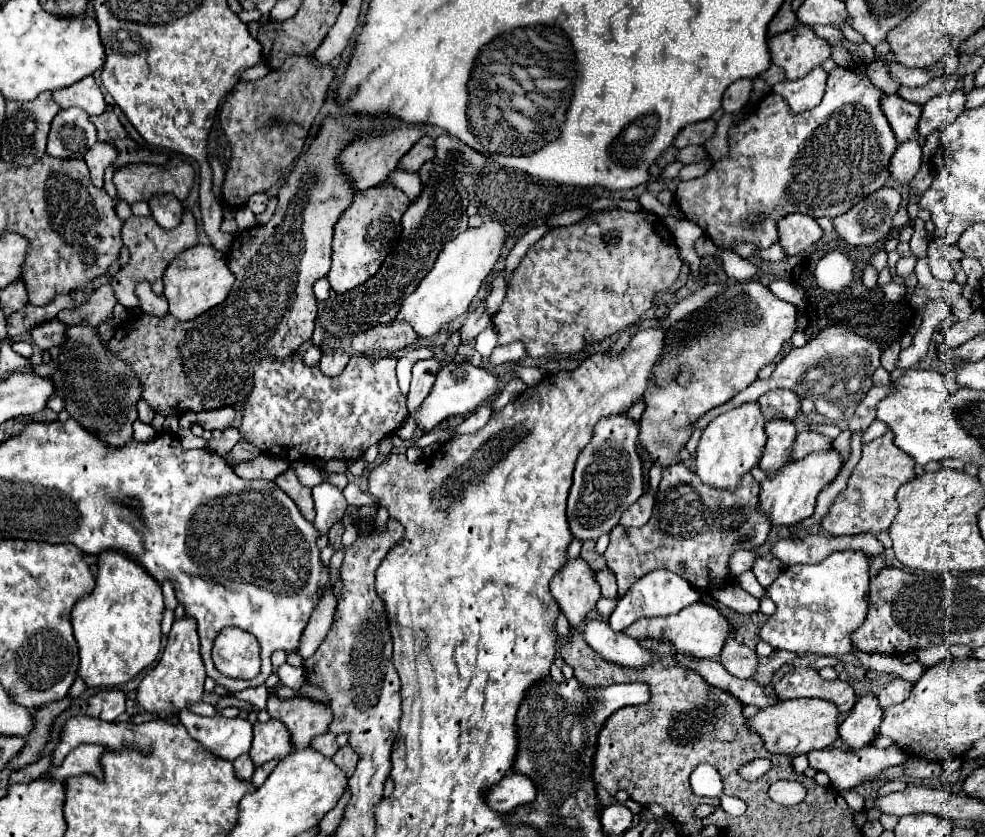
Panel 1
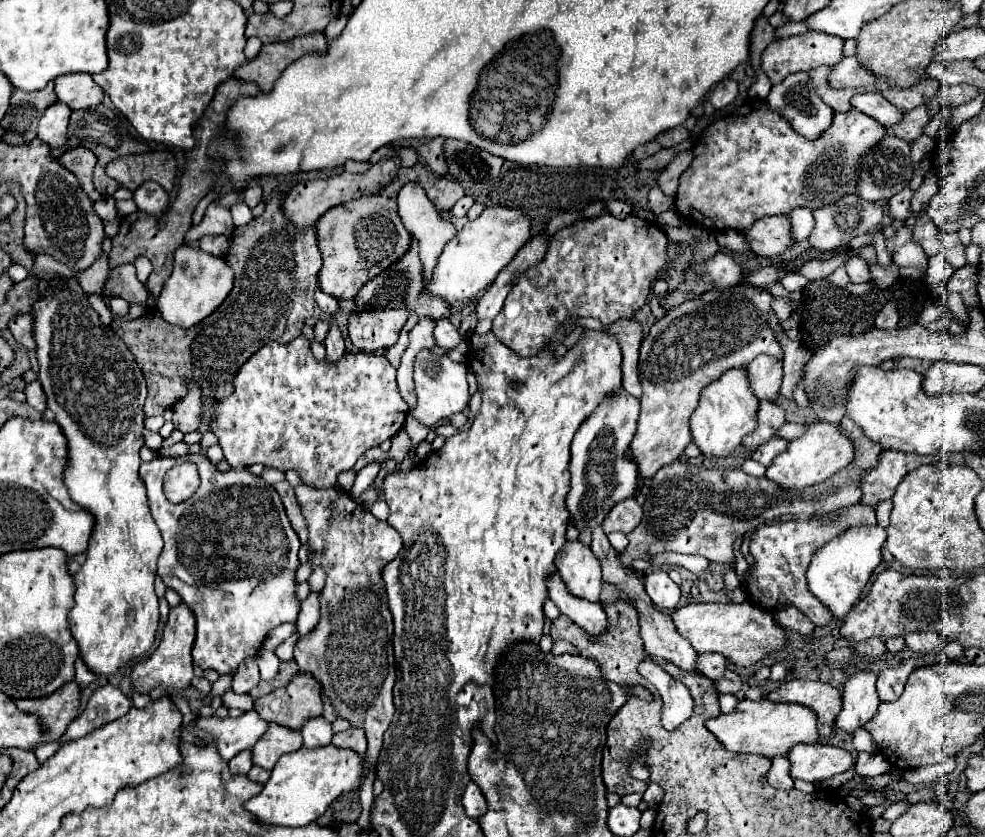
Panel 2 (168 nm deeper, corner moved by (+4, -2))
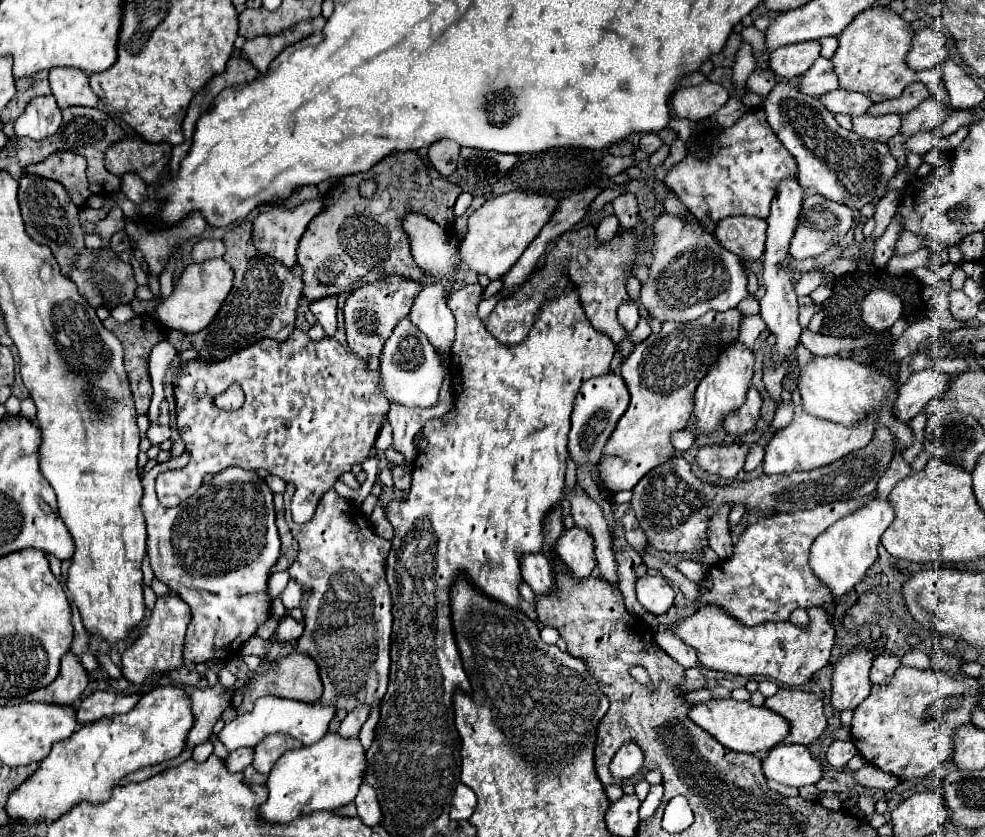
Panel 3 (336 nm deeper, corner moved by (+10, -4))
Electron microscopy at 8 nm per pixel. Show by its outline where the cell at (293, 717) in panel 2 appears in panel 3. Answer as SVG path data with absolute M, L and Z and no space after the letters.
M291 652L287 658L281 658L279 662L271 664L269 670L259 674L249 686L241 686L235 698L231 700L231 704L239 714L245 714L253 710L255 700L261 696L279 696L279 698L291 698L291 700L313 704L313 702L319 702L321 692L323 692L323 686L317 672L317 664L313 664L309 656L301 656L301 652Z

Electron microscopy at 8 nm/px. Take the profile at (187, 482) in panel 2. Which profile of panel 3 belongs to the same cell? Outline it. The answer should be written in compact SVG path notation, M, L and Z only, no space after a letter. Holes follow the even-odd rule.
M295 330L285 342L261 340L219 364L191 360L179 368L173 384L177 398L177 428L187 442L185 448L191 452L191 460L181 470L165 470L157 476L155 490L165 508L177 506L193 496L205 474L217 474L227 466L239 466L243 470L263 468L269 474L295 484L291 514L297 524L303 524L313 516L319 498L333 488L335 480L343 472L349 472L353 464L361 464L369 456L389 412L389 400L381 392L379 370L369 370L367 360L347 352L335 338L311 342L301 330ZM231 384L241 384L247 396L243 406L235 412L215 408L213 398L217 396L217 390L227 390Z

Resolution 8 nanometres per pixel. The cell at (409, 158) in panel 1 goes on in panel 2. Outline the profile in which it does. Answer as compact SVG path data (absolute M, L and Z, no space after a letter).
M433 138L427 140L425 144L421 144L419 148L419 156L421 160L435 172L435 174L447 174L447 162L443 158L443 138Z

